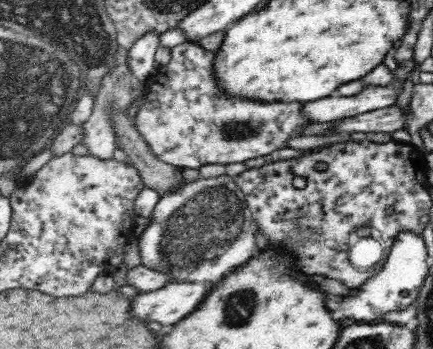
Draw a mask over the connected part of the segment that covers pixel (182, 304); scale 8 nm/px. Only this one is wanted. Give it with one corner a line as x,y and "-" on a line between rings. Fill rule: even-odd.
174,282
162,288
138,294
130,304
130,314
138,322
158,322
162,326
170,326
180,322
186,314
194,310
194,306
202,302
212,283
190,284

